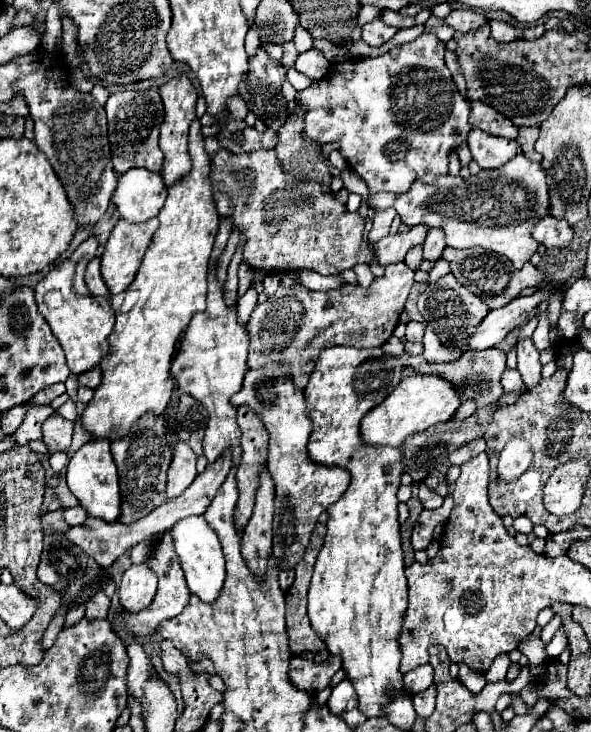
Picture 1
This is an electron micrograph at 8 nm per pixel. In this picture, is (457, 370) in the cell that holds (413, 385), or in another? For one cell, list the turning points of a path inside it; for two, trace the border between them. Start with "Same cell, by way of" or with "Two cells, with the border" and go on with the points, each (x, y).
Two cells, with the border (414, 374), (437, 374), (445, 381), (450, 381), (462, 402)

